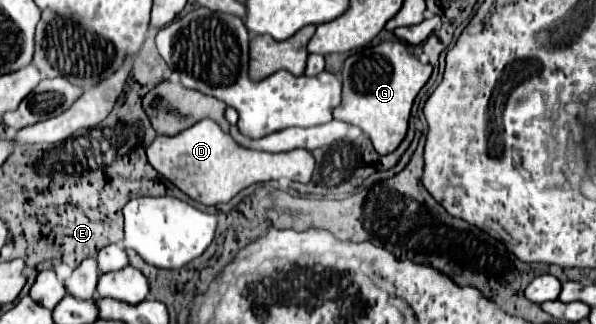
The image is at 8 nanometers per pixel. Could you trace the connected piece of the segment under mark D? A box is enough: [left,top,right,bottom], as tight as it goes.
[148,120,314,206]

